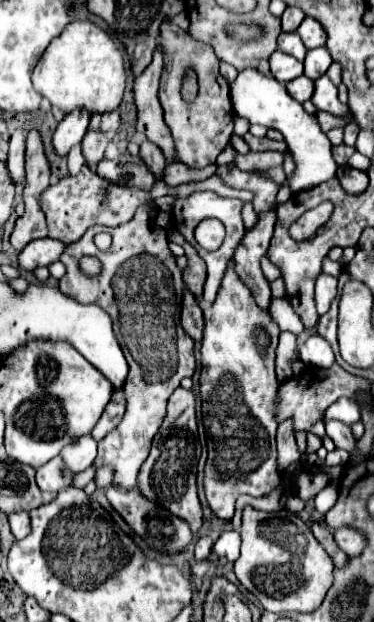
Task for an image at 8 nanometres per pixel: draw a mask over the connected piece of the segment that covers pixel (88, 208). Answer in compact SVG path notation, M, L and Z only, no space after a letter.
M86 165L82 167L82 171L74 177L64 177L60 179L56 185L48 187L42 195L42 211L46 213L46 221L48 221L48 237L58 239L62 243L72 243L76 239L80 239L80 235L96 225L106 225L106 227L116 227L122 225L126 221L132 219L134 211L152 201L158 199L162 195L172 195L174 199L186 199L190 193L196 191L206 191L206 189L214 189L214 185L210 185L212 181L200 181L200 183L184 183L180 187L168 187L164 181L154 183L154 189L150 193L146 191L134 191L130 187L120 187L120 185L112 185L110 181L98 177L96 173L92 173Z

